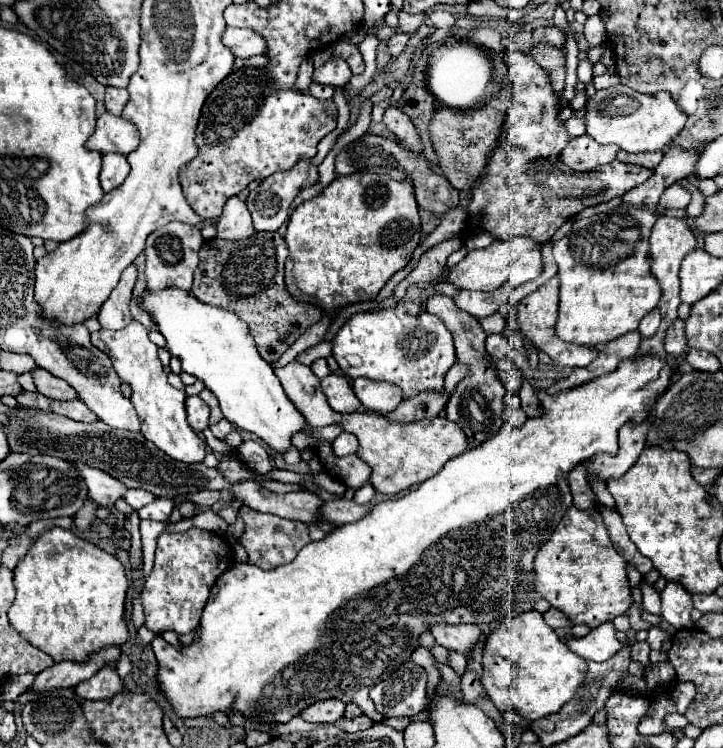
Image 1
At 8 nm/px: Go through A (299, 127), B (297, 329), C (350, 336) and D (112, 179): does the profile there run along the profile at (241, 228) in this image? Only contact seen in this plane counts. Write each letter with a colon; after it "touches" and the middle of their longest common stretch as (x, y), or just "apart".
A: touches (224, 205)
B: touches (236, 240)
C: apart
D: apart

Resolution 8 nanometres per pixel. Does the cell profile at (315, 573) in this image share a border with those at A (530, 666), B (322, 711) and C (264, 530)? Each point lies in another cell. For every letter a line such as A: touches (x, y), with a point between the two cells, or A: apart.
A: touches (516, 614)
B: touches (323, 700)
C: touches (281, 564)

